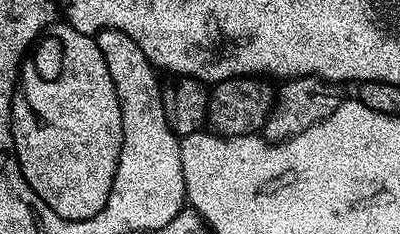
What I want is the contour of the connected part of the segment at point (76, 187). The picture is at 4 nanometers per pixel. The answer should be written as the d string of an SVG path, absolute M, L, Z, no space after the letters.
M65 22L51 24L19 68L18 83L24 79L34 85L60 85L60 93L68 93L68 103L82 103L82 107L72 109L72 197L48 201L66 217L94 217L110 199L123 141L119 97L97 40Z

